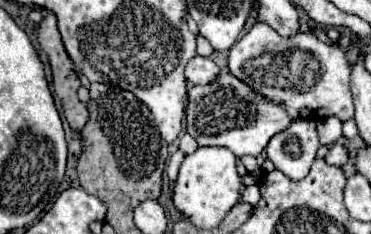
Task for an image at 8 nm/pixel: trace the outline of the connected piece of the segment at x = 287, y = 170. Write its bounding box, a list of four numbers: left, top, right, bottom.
[265,118,319,180]

